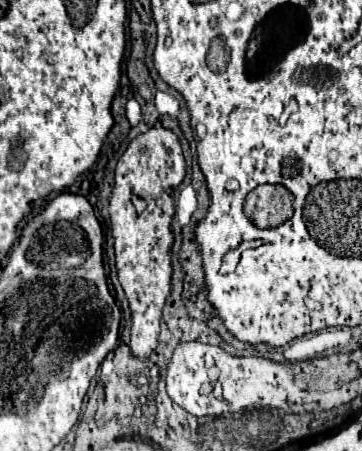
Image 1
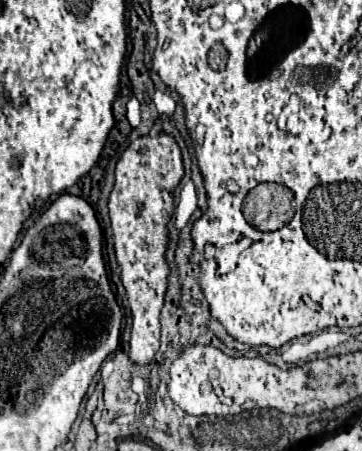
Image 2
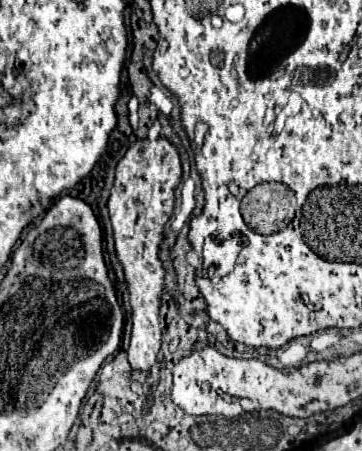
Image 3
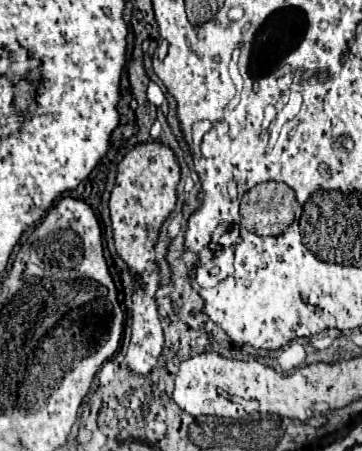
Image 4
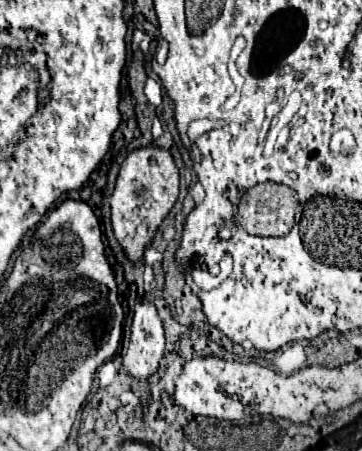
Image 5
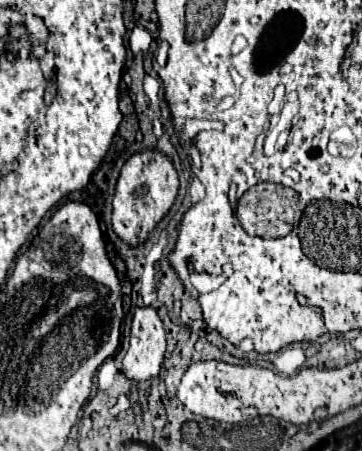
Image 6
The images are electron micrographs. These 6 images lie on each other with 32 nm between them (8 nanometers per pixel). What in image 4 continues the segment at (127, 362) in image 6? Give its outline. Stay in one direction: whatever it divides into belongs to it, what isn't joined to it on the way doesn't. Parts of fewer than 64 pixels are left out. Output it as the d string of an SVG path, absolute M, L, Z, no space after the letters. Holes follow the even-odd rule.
M150 140L144 144L136 144L118 164L116 184L110 194L110 218L114 228L114 240L120 258L128 266L128 274L134 280L136 292L132 294L132 331L130 346L126 352L128 368L136 374L148 374L156 358L162 352L164 336L158 318L156 292L160 288L160 272L158 264L152 260L156 252L158 232L164 220L170 216L176 204L176 186L180 182L180 166L176 154L170 146Z

